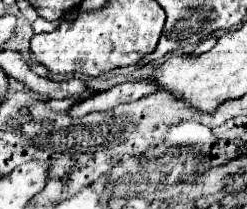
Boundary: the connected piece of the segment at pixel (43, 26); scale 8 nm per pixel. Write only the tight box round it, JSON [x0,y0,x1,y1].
[33,17,63,33]

